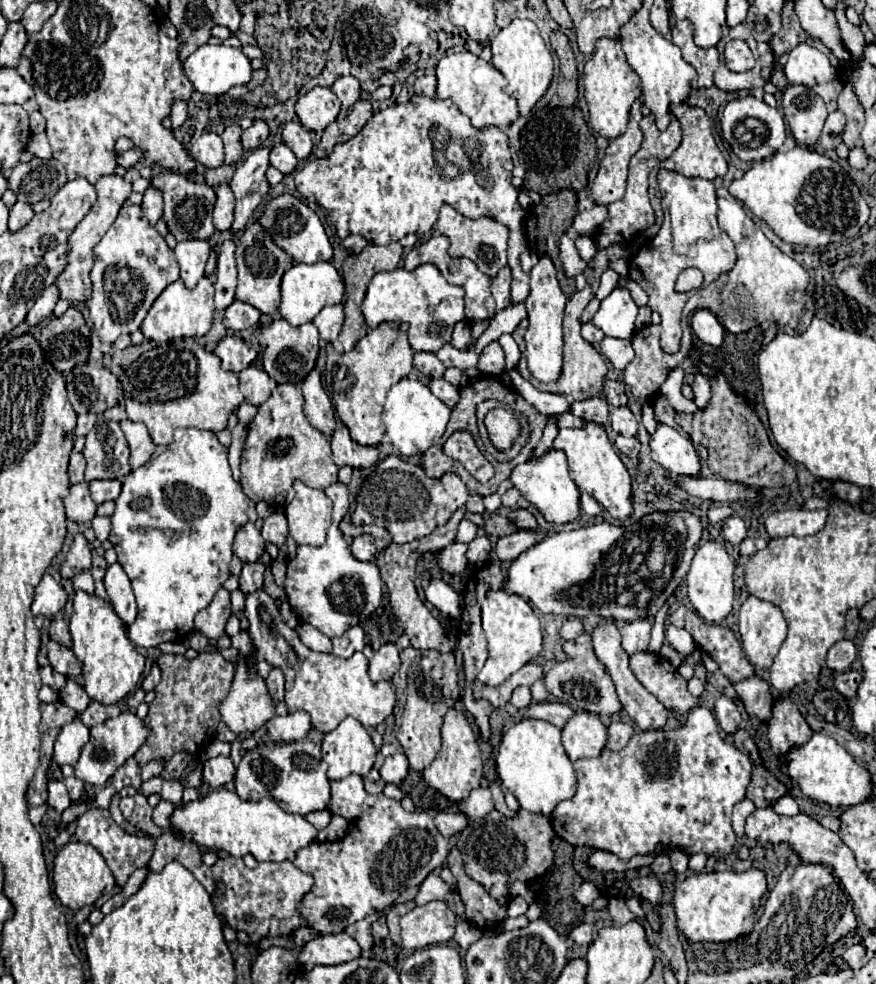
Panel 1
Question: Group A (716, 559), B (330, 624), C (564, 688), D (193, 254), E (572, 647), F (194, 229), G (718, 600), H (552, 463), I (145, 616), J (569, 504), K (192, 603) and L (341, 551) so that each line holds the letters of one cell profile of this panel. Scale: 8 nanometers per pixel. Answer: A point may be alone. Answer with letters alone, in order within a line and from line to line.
A G
B L
C E
D
F
H J
I K

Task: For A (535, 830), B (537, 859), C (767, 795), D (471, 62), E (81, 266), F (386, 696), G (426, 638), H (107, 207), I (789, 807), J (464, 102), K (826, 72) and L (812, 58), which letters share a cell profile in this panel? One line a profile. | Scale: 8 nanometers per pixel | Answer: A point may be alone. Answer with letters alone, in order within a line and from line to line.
A B
C
D J
E H
F
G
I
K L

